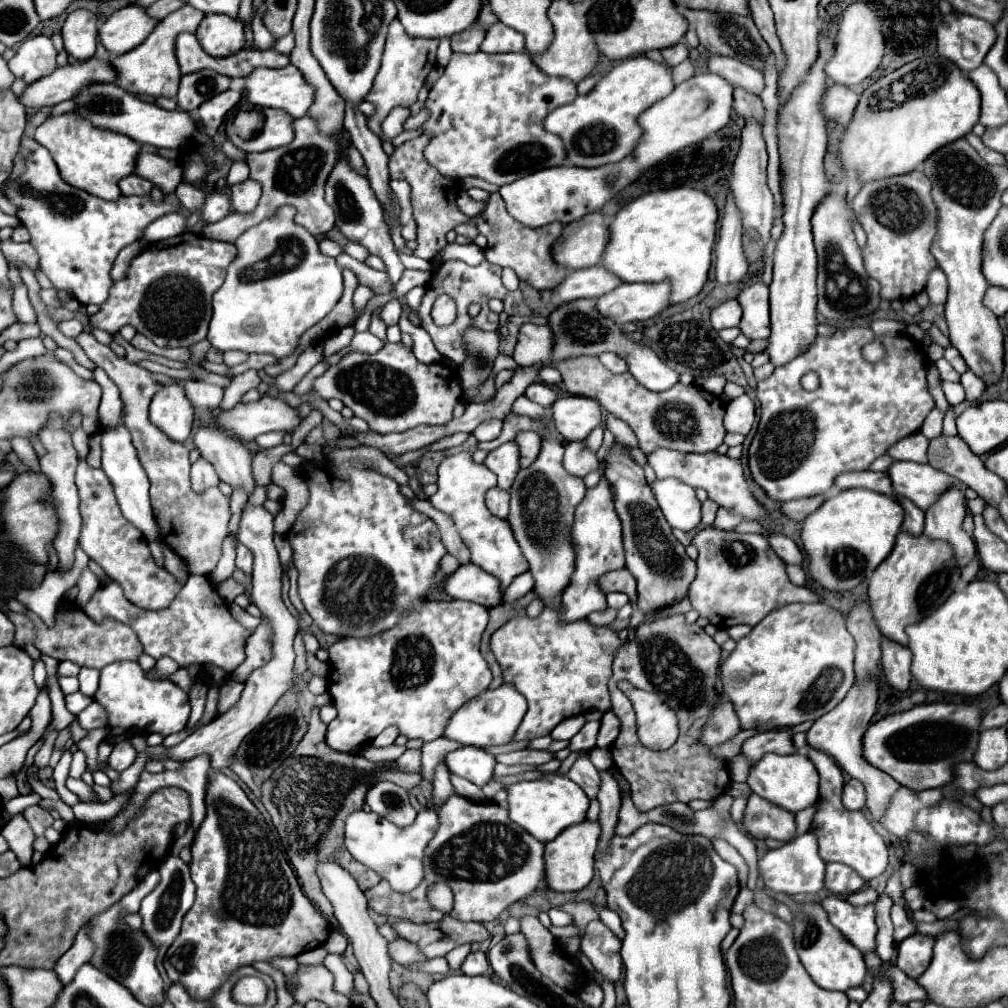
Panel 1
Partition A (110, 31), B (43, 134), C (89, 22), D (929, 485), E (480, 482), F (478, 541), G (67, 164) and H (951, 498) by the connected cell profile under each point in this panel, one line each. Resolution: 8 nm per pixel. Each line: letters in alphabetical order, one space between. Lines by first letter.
A
B G
C
D
E F
H

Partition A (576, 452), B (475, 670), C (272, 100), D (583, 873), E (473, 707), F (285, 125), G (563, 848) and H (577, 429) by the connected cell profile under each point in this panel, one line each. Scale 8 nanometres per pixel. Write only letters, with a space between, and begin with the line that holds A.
A
B
C
D G
E
F
H

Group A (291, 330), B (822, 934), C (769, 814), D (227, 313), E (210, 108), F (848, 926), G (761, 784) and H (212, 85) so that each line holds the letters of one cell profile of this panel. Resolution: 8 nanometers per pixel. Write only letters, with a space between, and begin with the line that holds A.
A D
B
C
E
F
G
H

